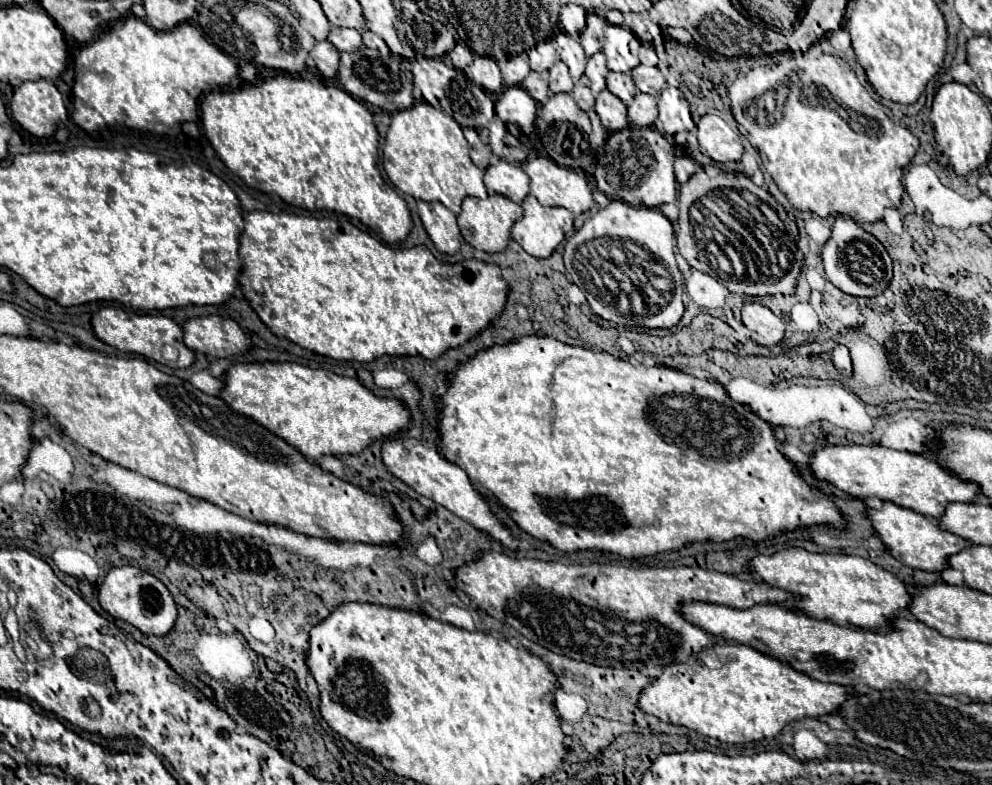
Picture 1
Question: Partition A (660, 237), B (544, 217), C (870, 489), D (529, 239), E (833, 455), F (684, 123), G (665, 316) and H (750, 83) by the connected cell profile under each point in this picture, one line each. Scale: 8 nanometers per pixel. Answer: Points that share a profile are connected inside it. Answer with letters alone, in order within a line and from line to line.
A G
B D
C E
F
H

